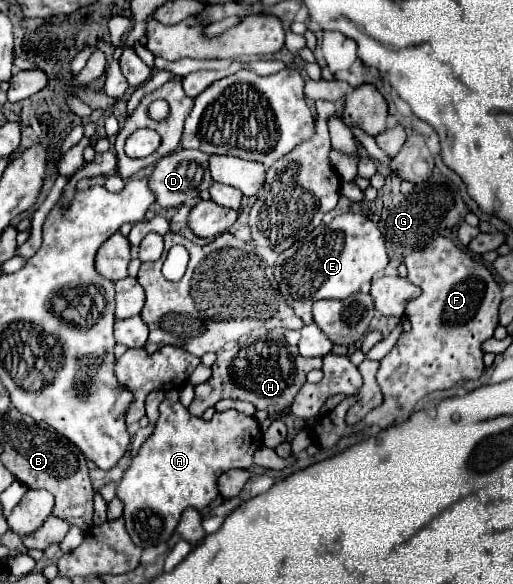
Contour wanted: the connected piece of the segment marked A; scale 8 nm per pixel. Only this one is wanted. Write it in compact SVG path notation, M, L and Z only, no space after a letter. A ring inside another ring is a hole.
M177 390L167 392L165 400L161 402L161 416L155 424L155 432L141 446L137 458L133 458L129 470L123 474L123 480L117 486L117 496L125 504L123 518L127 522L127 532L131 540L141 548L167 542L179 524L181 512L185 508L203 510L205 506L209 506L219 496L217 478L231 468L251 468L253 454L261 446L263 446L263 432L255 418L245 416L237 410L225 410L221 414L215 412L215 416L209 422L205 422L189 414L189 410L179 402Z

